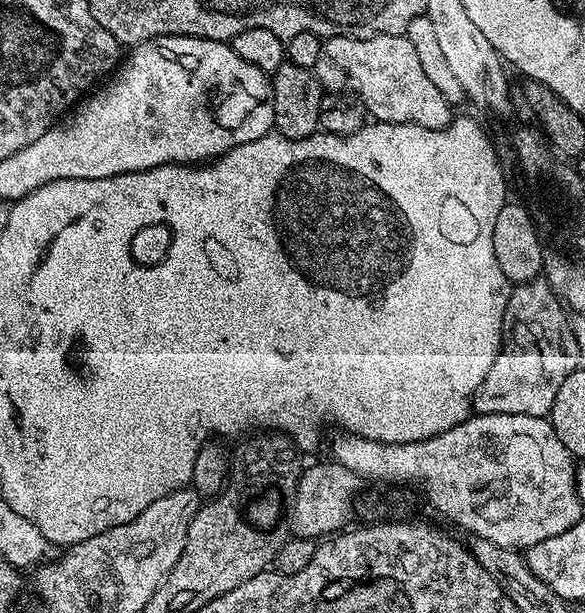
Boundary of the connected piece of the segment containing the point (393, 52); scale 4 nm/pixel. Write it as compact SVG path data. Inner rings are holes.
M376 34L370 38L327 38L322 41L319 60L315 73L322 87L329 92L348 92L365 105L365 113L370 119L382 124L406 126L415 124L419 128L431 128L435 132L450 125L455 117L454 107L431 84L430 78L423 73L419 55L415 53L415 44L404 34Z

